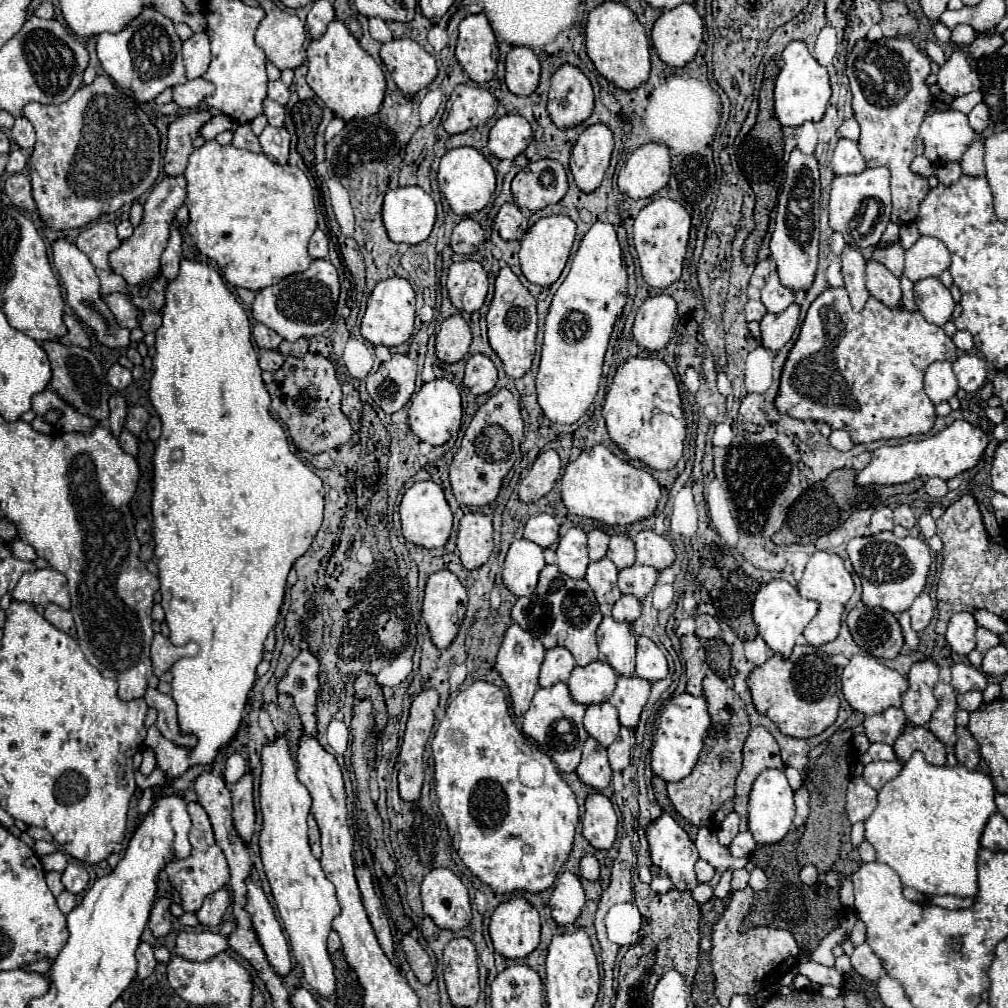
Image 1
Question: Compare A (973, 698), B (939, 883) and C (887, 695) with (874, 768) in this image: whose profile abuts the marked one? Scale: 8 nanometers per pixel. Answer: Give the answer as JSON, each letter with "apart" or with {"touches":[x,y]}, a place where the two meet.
{"A":"apart","B":{"touches":[891,778]},"C":"apart"}

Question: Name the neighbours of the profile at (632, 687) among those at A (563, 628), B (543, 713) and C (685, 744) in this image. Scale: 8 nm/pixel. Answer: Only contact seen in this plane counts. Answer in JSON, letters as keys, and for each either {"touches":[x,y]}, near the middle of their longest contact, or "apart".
{"A":"apart","B":"apart","C":"apart"}

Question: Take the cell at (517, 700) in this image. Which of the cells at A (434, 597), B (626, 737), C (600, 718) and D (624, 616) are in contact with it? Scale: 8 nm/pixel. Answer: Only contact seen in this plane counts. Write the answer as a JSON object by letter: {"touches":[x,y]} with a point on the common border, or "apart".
{"A":"apart","B":"apart","C":"apart","D":"apart"}

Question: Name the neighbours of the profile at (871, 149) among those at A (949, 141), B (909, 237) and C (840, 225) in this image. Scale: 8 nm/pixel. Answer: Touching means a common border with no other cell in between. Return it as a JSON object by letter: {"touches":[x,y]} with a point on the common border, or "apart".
{"A":{"touches":[920,135]},"B":{"touches":[907,222]},"C":{"touches":[889,186]}}

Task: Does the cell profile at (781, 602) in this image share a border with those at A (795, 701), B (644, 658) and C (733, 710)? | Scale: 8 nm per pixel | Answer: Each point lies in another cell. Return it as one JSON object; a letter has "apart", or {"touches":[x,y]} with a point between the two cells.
{"A":{"touches":[790,653]},"B":"apart","C":"apart"}

